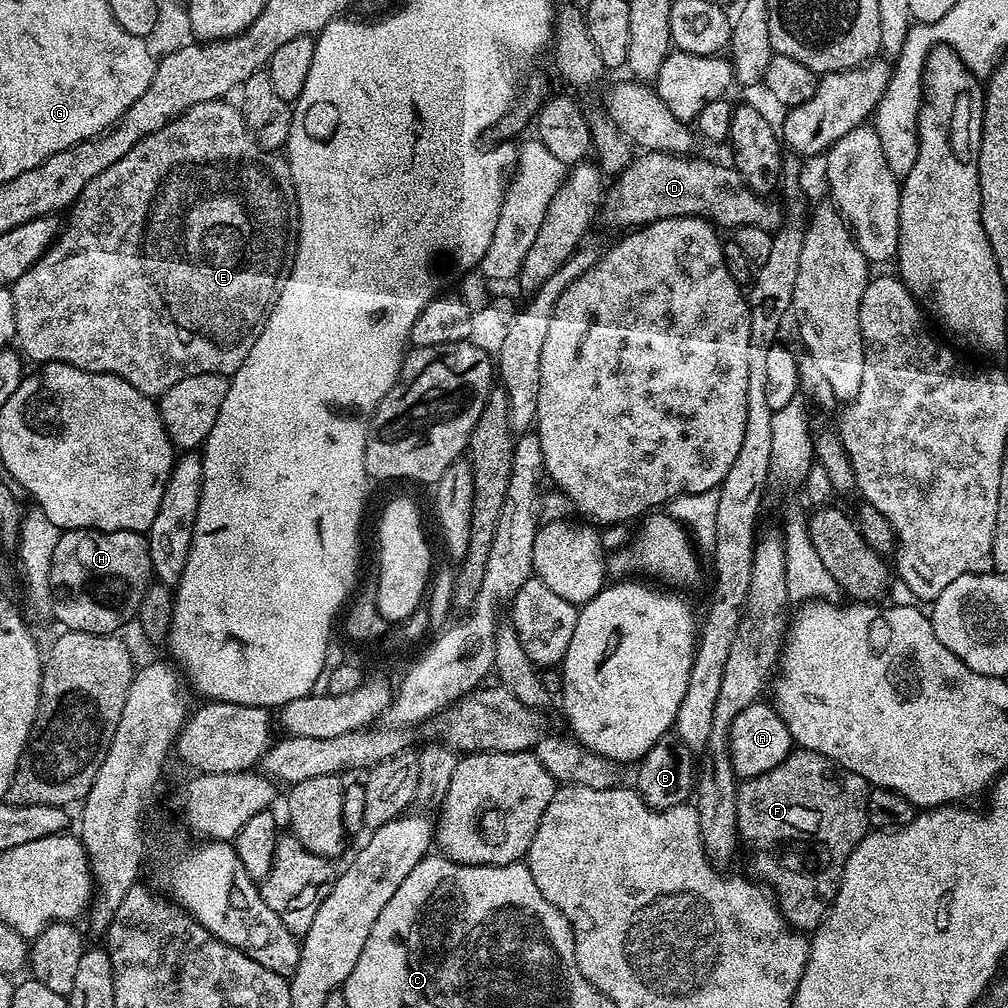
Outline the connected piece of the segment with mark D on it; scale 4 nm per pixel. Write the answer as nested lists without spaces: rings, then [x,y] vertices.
[[[645,151],[631,160],[620,175],[607,185],[602,201],[602,220],[620,230],[635,230],[655,220],[671,216],[702,216],[721,229],[735,230],[742,226],[757,224],[762,230],[773,233],[782,223],[782,208],[768,196],[759,196],[747,182],[736,173],[735,167],[727,163],[715,164],[712,160],[688,160],[687,155],[674,152]]]

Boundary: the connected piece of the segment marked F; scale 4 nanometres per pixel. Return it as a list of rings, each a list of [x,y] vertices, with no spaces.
[[[799,746],[793,747],[792,752],[782,762],[778,762],[778,766],[774,766],[774,770],[766,770],[766,774],[758,774],[757,776],[747,777],[736,789],[736,805],[738,806],[738,818],[736,819],[736,831],[739,839],[748,847],[748,852],[752,855],[752,872],[751,875],[757,881],[763,882],[770,889],[776,898],[776,903],[780,906],[780,913],[784,915],[784,919],[792,925],[798,932],[805,934],[815,933],[820,924],[824,921],[824,917],[828,915],[834,898],[840,889],[840,879],[844,873],[846,862],[850,858],[850,854],[858,847],[860,841],[868,835],[870,825],[868,823],[868,793],[870,785],[868,781],[863,780],[858,774],[854,774],[850,770],[846,770],[840,764],[835,764],[830,758],[826,758],[822,754],[818,754],[809,748]]]

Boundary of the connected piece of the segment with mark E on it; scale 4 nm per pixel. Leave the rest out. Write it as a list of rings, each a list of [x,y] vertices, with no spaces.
[[[221,98],[219,100],[211,100],[210,102],[202,102],[198,106],[186,110],[176,120],[171,120],[169,124],[162,126],[160,130],[154,130],[152,134],[146,138],[142,138],[128,154],[123,155],[122,158],[118,158],[118,162],[114,162],[114,166],[106,166],[106,170],[102,170],[102,174],[98,174],[98,178],[94,178],[94,182],[90,182],[86,186],[86,190],[82,190],[82,194],[67,213],[67,216],[69,215],[68,225],[65,228],[63,225],[62,231],[52,241],[51,246],[40,255],[38,262],[34,262],[34,266],[30,266],[30,270],[26,270],[26,274],[22,274],[22,278],[18,278],[10,286],[13,298],[14,318],[16,319],[14,340],[16,344],[20,343],[18,345],[19,351],[29,361],[31,361],[30,359],[37,360],[37,365],[40,366],[52,361],[60,361],[62,363],[69,363],[70,366],[78,366],[82,370],[114,374],[118,378],[130,382],[130,386],[134,386],[134,390],[138,390],[143,396],[153,398],[159,398],[166,390],[170,390],[170,386],[174,386],[174,382],[182,382],[182,378],[190,378],[194,374],[218,374],[219,376],[231,377],[232,373],[238,370],[238,366],[242,366],[242,362],[246,362],[246,358],[250,354],[254,342],[258,342],[262,330],[268,325],[270,314],[282,294],[282,286],[286,286],[288,275],[292,272],[296,191],[292,185],[292,175],[290,174],[290,166],[288,165],[287,159],[272,150],[262,151],[260,145],[256,143],[256,139],[248,133],[244,115],[240,113],[239,107],[235,103],[227,104],[228,102],[227,99]]]

